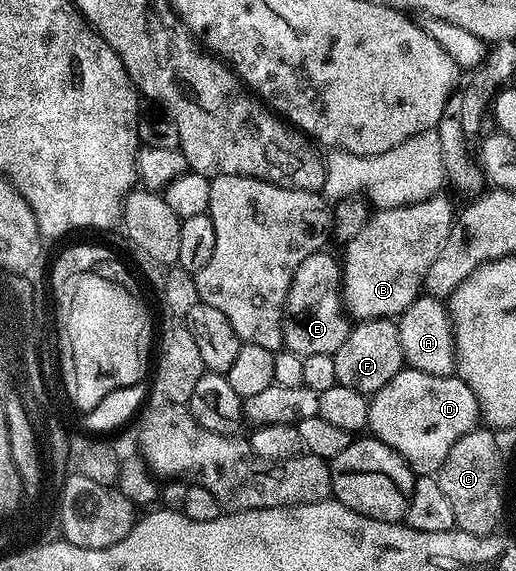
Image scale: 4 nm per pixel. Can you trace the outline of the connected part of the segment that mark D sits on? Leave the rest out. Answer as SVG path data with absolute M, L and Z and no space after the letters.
M402 369L369 399L368 430L372 438L403 456L414 476L436 475L451 445L478 423L477 398L460 377L435 377L431 373Z

